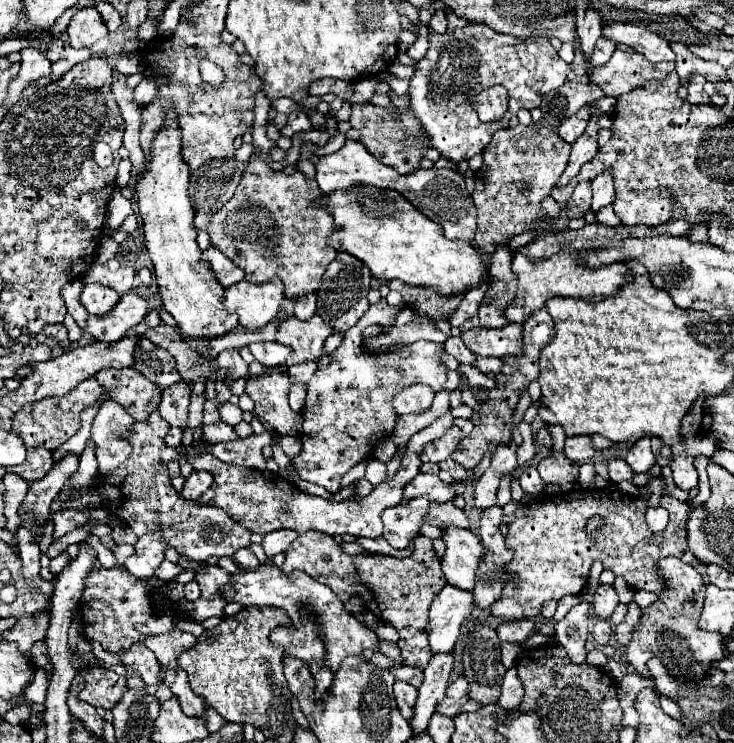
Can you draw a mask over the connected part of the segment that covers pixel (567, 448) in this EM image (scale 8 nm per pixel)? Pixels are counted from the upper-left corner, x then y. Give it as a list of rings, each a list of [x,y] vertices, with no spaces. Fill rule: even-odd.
[[[588,436],[567,437],[563,452],[572,462],[584,462],[594,456],[594,446]]]

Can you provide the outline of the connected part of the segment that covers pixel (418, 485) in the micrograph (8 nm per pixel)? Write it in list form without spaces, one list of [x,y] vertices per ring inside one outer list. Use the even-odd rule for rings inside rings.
[[[418,474],[410,484],[406,484],[404,496],[408,500],[418,496],[430,496],[430,500],[434,502],[448,502],[454,500],[454,490],[450,488],[450,484],[444,484],[438,476]]]

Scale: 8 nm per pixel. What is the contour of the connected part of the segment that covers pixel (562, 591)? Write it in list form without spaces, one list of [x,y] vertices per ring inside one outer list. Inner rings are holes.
[[[618,488],[574,490],[554,494],[548,500],[536,504],[528,516],[516,518],[512,524],[508,524],[506,544],[516,552],[510,568],[518,572],[520,582],[518,588],[502,590],[500,600],[494,602],[492,614],[506,622],[538,616],[546,600],[562,600],[568,594],[580,594],[588,582],[590,566],[596,560],[602,562],[604,570],[622,576],[630,588],[664,594],[668,590],[666,580],[658,574],[658,562],[662,558],[676,556],[688,564],[698,562],[698,558],[688,548],[686,532],[686,520],[692,506],[666,494],[664,508],[670,512],[670,522],[664,532],[652,534],[644,522],[644,500],[624,494]],[[594,514],[604,516],[606,526],[596,544],[590,544],[584,534],[584,524]]]

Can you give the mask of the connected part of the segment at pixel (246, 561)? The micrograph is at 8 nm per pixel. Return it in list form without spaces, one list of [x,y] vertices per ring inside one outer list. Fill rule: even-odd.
[[[240,548],[240,550],[236,550],[232,558],[240,564],[242,570],[258,570],[258,566],[260,566],[258,558],[256,558],[254,552],[248,550],[248,548]]]

